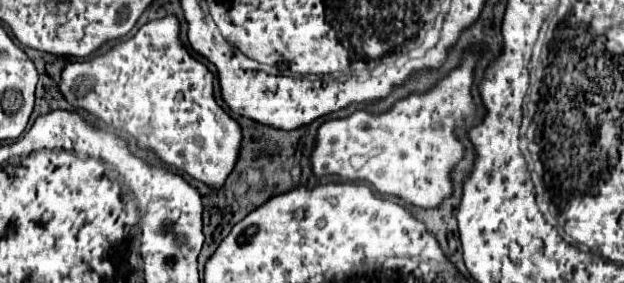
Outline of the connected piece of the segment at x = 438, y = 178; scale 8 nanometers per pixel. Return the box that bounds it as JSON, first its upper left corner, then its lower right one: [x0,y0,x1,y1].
[311,50,477,208]

